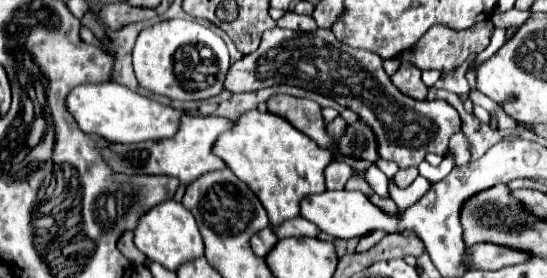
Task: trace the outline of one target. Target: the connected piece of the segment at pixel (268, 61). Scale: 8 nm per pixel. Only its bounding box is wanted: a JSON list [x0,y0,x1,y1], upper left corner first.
[223,28,461,168]

